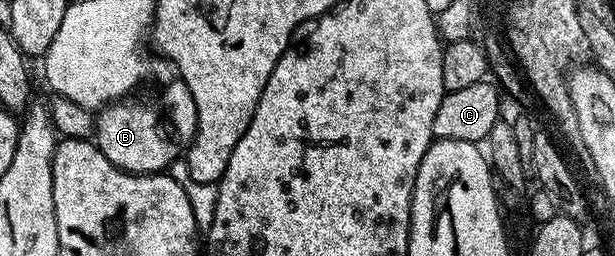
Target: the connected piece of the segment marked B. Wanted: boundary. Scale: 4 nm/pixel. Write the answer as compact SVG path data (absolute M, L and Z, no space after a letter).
M174 79L166 89L166 121L167 125L158 113L150 117L144 106L133 105L130 99L119 99L97 114L92 137L108 163L123 169L125 173L160 173L169 170L184 147L193 141L198 130L196 99L192 99L192 91L188 91L180 79Z

